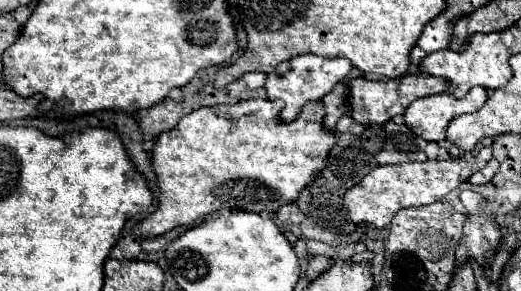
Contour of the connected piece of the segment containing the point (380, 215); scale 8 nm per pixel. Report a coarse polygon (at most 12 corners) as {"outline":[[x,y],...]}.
{"outline":[[492,159],[380,165],[344,197],[354,223],[386,227]]}

